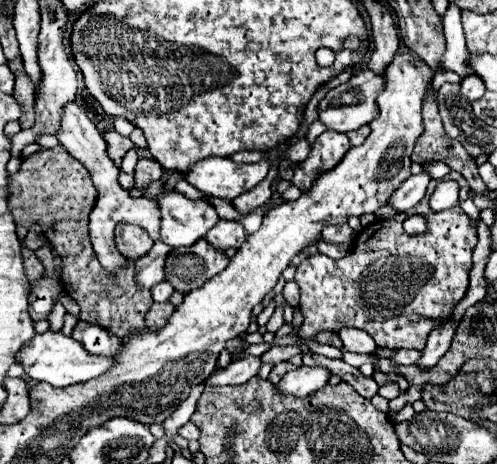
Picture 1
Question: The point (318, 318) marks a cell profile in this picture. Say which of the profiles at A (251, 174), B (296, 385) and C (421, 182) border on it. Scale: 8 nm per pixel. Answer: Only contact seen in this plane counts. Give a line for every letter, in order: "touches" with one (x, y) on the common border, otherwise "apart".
A: apart
B: apart
C: touches (423, 196)

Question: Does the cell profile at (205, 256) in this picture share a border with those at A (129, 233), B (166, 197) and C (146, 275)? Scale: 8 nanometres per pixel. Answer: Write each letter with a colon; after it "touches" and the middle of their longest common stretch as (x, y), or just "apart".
A: apart
B: touches (195, 243)
C: touches (166, 263)

